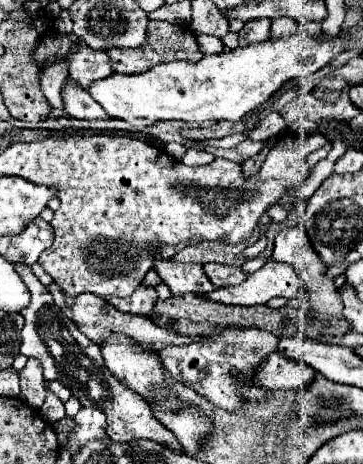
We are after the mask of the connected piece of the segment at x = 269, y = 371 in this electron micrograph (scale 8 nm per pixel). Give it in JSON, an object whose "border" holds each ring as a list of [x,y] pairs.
{"border":[[[275,351],[269,355],[267,363],[259,367],[259,385],[265,389],[303,389],[313,383],[315,375],[311,367]]]}

